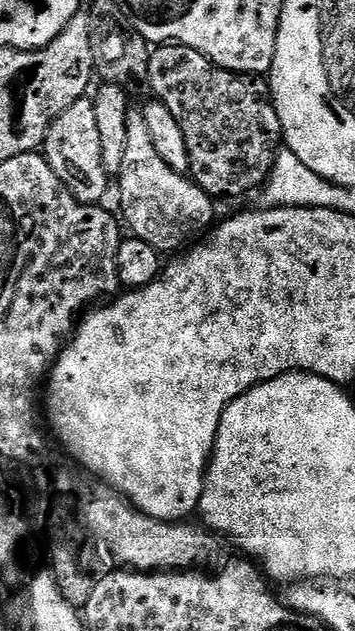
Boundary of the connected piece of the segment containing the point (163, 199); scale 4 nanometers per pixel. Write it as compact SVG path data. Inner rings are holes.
M140 111L131 112L128 119L128 151L124 155L122 172L116 177L116 189L117 185L122 192L121 216L125 228L133 236L144 239L144 243L152 243L163 255L177 254L215 224L215 202L187 174L172 171L172 167L156 155L152 135L148 135L148 123L144 123Z

